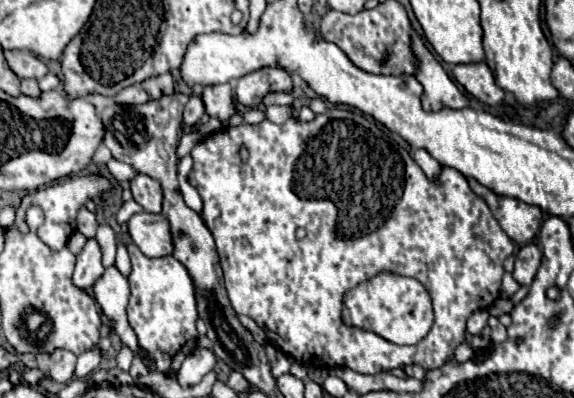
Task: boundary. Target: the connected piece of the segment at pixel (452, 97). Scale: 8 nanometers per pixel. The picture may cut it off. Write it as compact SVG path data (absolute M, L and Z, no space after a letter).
M412 36L412 48L418 58L418 82L424 86L424 108L436 110L436 108L464 108L468 106L468 98L458 90L458 86L448 78L446 70L438 64L438 60L432 56L432 52L424 46L424 42L418 36Z

